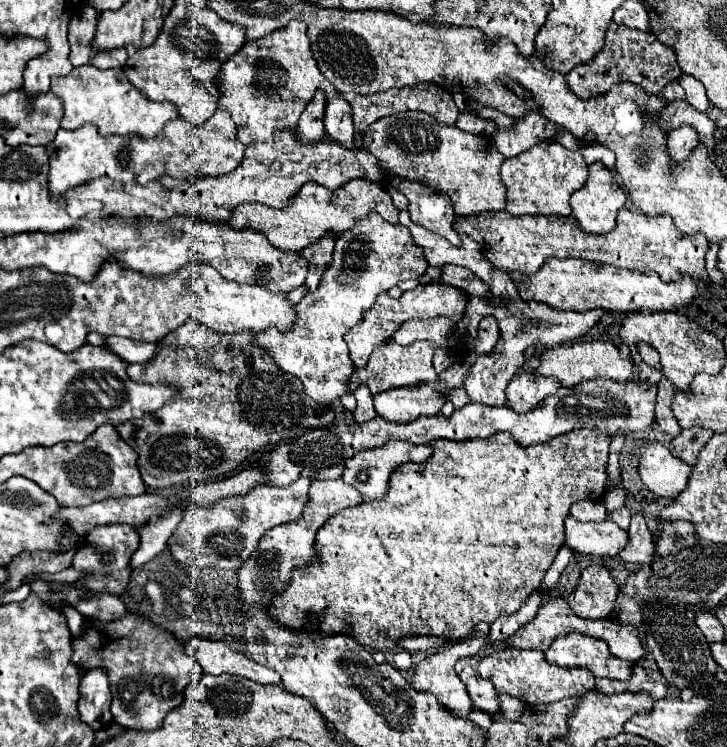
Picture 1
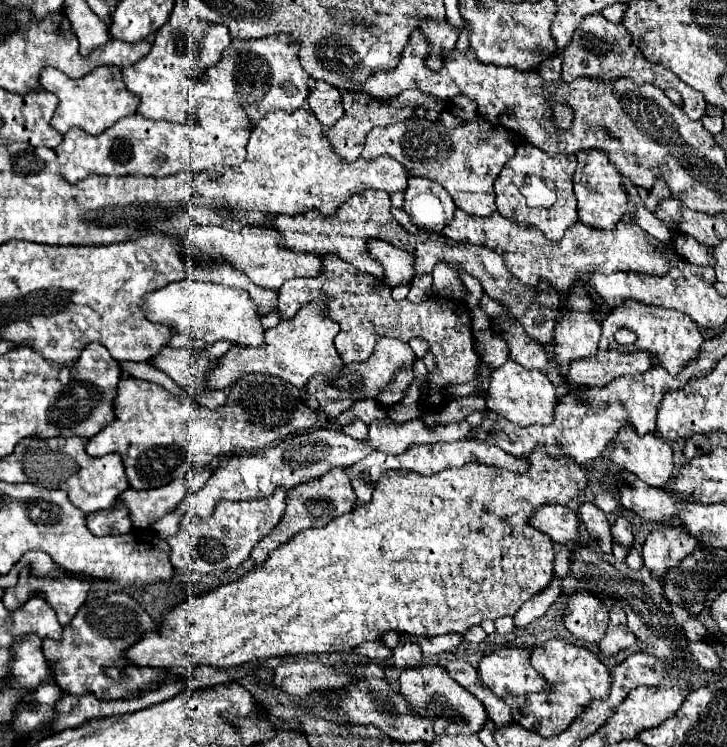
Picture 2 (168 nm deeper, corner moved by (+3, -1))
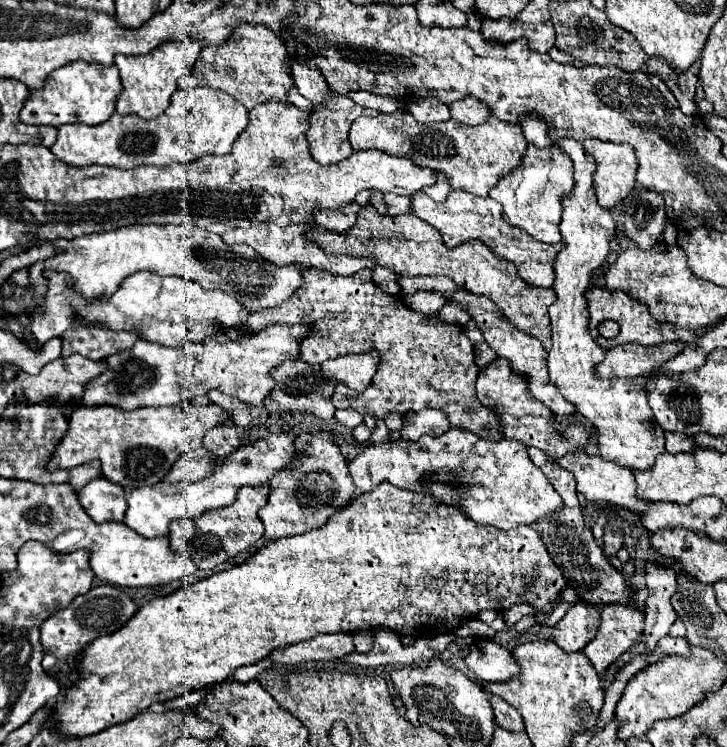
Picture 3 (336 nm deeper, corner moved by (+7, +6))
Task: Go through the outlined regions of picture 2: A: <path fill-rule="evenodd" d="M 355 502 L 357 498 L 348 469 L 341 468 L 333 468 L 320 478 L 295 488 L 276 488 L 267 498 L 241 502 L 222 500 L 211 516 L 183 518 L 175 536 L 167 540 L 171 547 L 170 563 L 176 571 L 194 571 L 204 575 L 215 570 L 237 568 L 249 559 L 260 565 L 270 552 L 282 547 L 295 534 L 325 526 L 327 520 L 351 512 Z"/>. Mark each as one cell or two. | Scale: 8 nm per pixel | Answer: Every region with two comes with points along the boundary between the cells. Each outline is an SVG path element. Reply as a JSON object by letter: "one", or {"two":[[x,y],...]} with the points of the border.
{"A":{"two":[[287,489],[285,492],[284,511],[281,518],[252,548],[249,555],[252,558]]}}

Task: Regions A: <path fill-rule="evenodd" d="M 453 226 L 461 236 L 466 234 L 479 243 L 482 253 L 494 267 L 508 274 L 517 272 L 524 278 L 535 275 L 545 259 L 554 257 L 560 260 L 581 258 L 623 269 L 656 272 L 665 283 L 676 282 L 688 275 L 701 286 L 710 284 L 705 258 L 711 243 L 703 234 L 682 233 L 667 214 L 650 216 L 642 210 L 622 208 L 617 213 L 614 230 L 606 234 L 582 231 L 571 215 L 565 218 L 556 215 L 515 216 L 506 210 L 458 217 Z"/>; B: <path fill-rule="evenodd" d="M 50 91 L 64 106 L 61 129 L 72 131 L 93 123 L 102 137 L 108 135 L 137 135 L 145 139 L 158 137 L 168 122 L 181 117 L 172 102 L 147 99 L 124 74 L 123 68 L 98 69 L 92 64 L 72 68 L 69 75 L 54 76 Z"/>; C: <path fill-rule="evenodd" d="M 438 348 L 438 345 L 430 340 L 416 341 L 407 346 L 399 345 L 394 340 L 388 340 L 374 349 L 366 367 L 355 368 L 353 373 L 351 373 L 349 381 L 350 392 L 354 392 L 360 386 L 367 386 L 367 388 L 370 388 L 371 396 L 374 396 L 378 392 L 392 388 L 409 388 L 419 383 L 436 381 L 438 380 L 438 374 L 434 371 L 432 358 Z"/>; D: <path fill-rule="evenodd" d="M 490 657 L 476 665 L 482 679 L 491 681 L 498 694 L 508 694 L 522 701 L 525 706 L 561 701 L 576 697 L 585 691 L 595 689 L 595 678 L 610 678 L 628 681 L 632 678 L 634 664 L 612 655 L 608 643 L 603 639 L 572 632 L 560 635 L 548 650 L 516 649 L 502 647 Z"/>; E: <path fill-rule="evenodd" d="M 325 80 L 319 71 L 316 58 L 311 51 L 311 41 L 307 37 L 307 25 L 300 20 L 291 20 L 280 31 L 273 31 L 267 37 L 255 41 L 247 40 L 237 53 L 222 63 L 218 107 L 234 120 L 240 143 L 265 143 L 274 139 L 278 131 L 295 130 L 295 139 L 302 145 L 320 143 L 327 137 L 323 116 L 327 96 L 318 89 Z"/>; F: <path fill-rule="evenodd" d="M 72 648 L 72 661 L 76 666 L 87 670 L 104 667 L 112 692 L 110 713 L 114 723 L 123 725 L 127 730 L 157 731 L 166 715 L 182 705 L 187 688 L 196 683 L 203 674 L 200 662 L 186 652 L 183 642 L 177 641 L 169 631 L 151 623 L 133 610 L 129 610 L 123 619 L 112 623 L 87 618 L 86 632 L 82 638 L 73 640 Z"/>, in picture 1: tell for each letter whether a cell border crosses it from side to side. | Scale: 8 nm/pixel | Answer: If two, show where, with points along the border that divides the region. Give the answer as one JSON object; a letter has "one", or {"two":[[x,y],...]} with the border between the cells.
{"A":"one","B":"one","C":"one","D":{"two":[[545,652],[545,658],[551,663],[560,666],[584,666],[595,677]]},"E":{"two":[[317,88],[299,116],[294,127],[295,129]]},"F":"one"}

